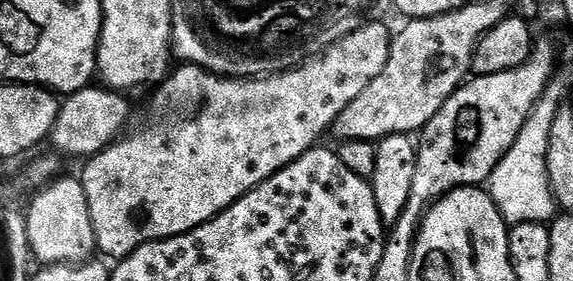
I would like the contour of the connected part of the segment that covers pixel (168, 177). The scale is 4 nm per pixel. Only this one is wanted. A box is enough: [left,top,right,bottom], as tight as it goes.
[81,21,393,260]

